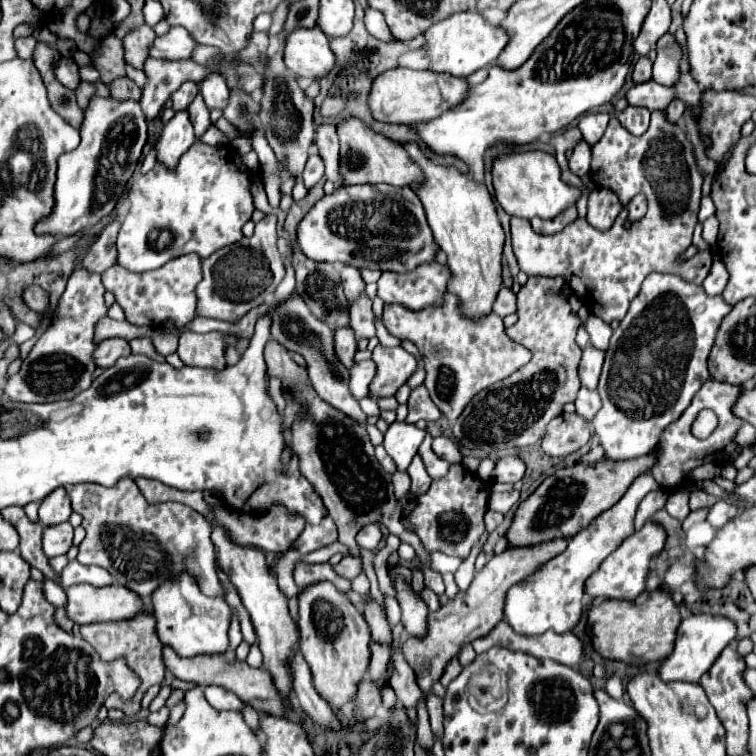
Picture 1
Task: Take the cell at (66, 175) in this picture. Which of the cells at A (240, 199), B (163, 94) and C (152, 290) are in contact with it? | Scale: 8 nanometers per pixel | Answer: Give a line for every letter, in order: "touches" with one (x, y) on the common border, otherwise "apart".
A: touches (128, 183)
B: touches (142, 112)
C: apart

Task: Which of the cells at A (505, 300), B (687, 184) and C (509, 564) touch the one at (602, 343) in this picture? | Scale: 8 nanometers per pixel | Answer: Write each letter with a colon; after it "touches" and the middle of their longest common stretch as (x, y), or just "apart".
A: apart
B: touches (600, 318)
C: apart

